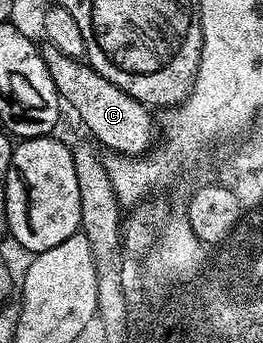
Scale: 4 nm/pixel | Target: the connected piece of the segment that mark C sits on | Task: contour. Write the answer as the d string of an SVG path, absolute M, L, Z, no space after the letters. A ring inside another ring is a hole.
M48 43L40 46L41 58L47 63L47 71L51 71L51 83L55 83L57 93L62 102L77 112L77 117L89 128L89 133L101 145L117 155L146 154L155 137L155 117L152 117L150 106L136 101L127 91L115 87L99 71L92 69L84 60L63 55L59 47Z

